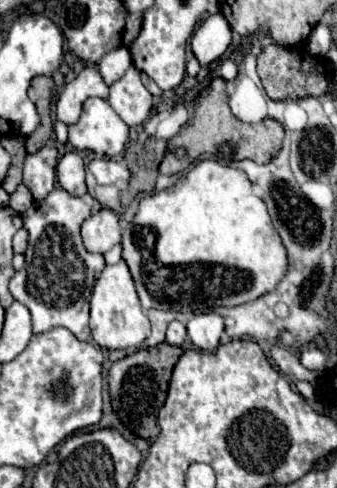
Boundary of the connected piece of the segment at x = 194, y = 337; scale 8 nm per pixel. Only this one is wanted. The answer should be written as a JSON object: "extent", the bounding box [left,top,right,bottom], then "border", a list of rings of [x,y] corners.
{"extent":[188,312,224,352],"border":[[[216,312],[198,314],[188,322],[188,336],[198,350],[214,352],[220,344],[220,336],[224,332],[224,318]]]}

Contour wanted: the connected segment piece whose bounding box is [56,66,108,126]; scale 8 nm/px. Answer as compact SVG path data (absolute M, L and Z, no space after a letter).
M86 66L70 84L66 84L64 92L60 94L56 102L56 120L64 122L66 126L76 124L82 112L82 104L90 96L106 98L108 86L96 68Z

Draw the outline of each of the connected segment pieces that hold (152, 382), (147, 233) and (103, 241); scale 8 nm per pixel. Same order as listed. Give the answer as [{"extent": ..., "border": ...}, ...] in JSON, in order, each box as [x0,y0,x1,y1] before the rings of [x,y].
[{"extent":[108,342,182,438],"border":[[[162,342],[154,348],[138,350],[118,362],[112,364],[108,372],[108,382],[110,382],[110,396],[112,396],[112,408],[116,410],[118,418],[126,422],[126,426],[142,436],[142,438],[154,438],[158,434],[158,424],[156,416],[160,406],[166,400],[168,394],[168,382],[172,376],[172,370],[182,354],[180,346],[172,346],[168,342]]]},{"extent":[122,160,288,312],"border":[[[202,160],[186,176],[182,176],[172,188],[144,196],[140,200],[140,206],[138,206],[134,220],[128,224],[128,228],[122,234],[122,258],[130,268],[130,274],[134,278],[134,284],[136,284],[136,290],[138,290],[138,296],[140,296],[144,310],[156,308],[156,310],[174,310],[174,312],[206,312],[206,310],[212,310],[212,308],[218,308],[218,306],[238,306],[238,304],[256,300],[258,296],[274,290],[274,286],[286,274],[286,268],[288,268],[286,250],[284,250],[280,238],[276,236],[276,232],[272,228],[266,204],[258,196],[252,194],[250,180],[246,178],[244,172],[240,172],[232,166],[234,161],[225,162],[227,166],[222,166],[220,162],[214,162],[214,160]]]},{"extent":[82,208,120,254],"border":[[[100,208],[90,214],[90,218],[82,224],[82,240],[88,252],[98,254],[104,254],[112,246],[120,244],[120,226],[116,212],[110,208]]]}]

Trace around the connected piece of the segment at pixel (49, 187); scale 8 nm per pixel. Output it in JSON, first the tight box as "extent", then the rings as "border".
{"extent":[24,146,58,202],"border":[[[44,146],[40,152],[26,156],[24,184],[30,188],[36,202],[44,200],[44,196],[48,196],[54,190],[56,164],[58,164],[58,150],[54,146]]]}

